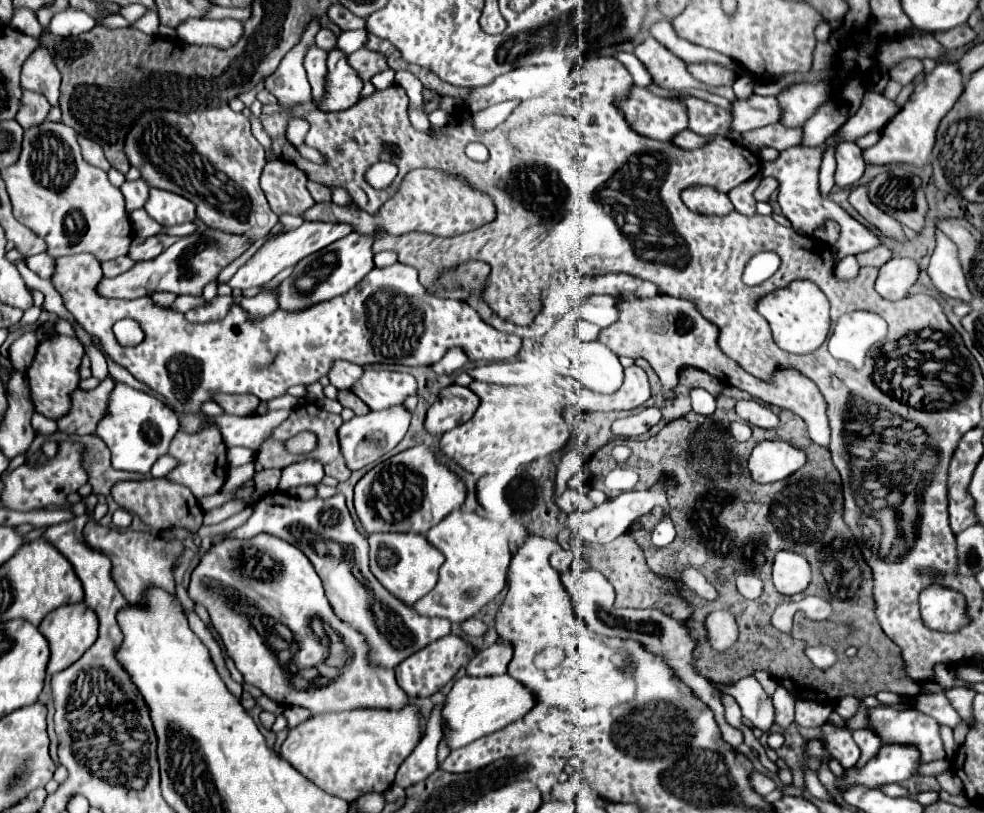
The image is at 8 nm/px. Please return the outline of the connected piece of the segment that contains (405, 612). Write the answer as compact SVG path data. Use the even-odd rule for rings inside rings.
M270 492L260 498L254 514L244 526L236 528L230 534L216 536L214 542L228 536L250 538L260 532L268 532L282 540L288 540L304 552L324 584L334 614L366 638L366 644L370 648L368 658L372 664L394 670L408 656L426 648L430 642L450 634L450 620L418 616L414 608L408 608L390 592L380 588L378 580L368 568L368 542L354 528L350 512L344 504L344 496L340 492L328 500L298 500L284 492Z

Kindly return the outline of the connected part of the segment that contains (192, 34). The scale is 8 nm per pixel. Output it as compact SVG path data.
M188 18L182 26L176 28L180 40L188 44L214 44L228 48L238 42L242 34L242 24L238 20L206 20L206 18Z

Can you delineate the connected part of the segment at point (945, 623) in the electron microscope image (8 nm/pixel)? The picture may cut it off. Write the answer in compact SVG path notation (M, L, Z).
M938 584L928 586L920 594L920 612L924 624L932 630L954 632L968 620L966 602L962 602L962 596Z

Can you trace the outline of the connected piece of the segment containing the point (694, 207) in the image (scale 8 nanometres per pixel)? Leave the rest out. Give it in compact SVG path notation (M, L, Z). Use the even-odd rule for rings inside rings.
M690 186L682 192L682 200L690 210L701 214L723 216L734 210L728 194L712 186Z

